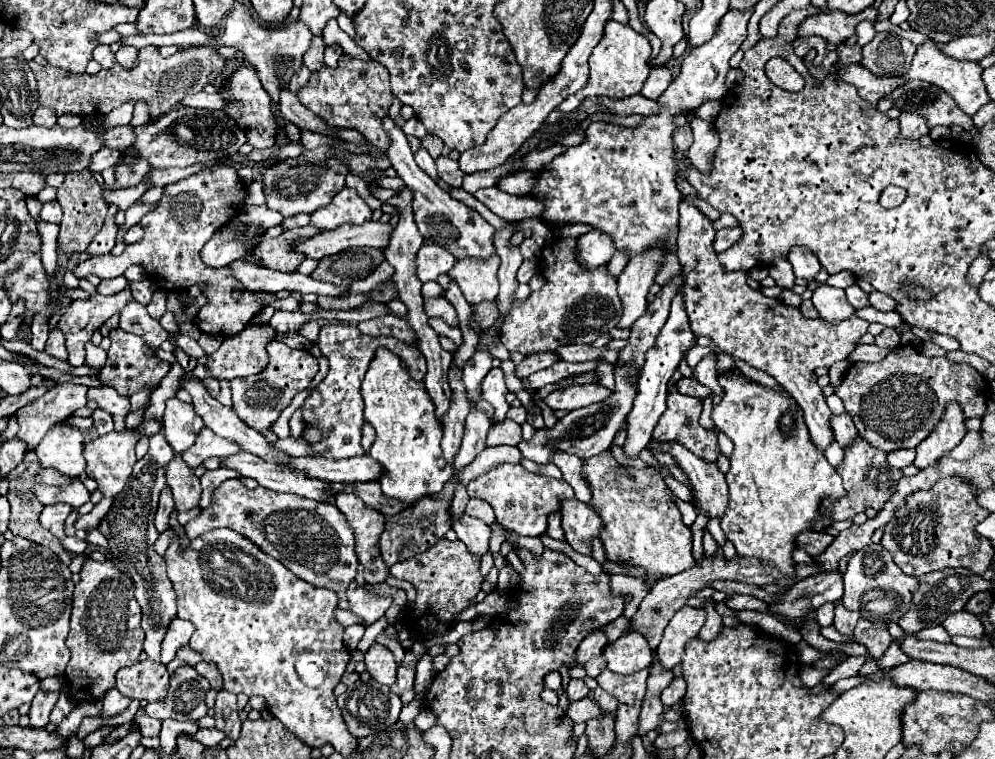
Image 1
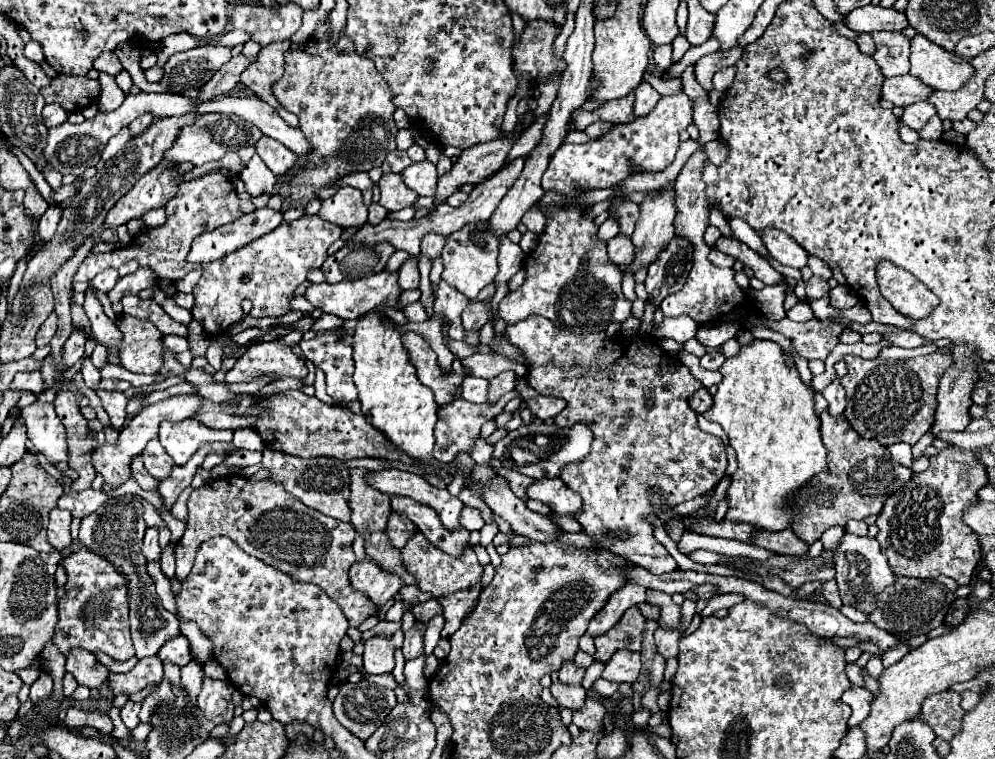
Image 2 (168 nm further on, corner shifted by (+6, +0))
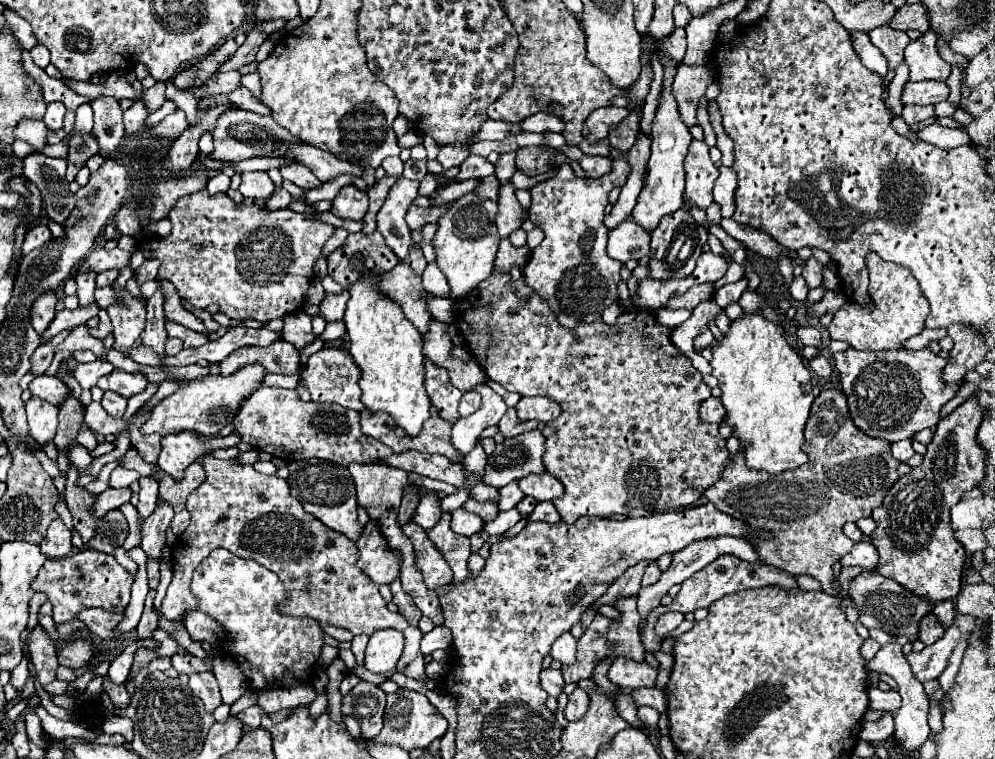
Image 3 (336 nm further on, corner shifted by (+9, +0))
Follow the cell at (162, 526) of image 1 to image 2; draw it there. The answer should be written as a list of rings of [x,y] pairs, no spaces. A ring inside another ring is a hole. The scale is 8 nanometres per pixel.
[[[148,528],[146,536],[144,536],[144,546],[142,552],[146,556],[146,560],[158,560],[160,558],[160,546],[158,546],[158,528]]]

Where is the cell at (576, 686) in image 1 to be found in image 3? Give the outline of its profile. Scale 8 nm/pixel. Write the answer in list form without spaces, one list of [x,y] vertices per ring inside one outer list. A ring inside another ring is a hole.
[[[565,632],[565,636],[559,636],[559,638],[553,642],[551,658],[559,660],[563,666],[573,664],[573,658],[575,658],[575,646],[577,646],[577,640],[571,636],[571,632]]]

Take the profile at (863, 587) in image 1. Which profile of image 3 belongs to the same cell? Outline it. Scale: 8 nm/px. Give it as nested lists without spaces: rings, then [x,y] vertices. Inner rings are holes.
[[[855,542],[855,546],[841,558],[843,566],[861,566],[865,570],[875,570],[879,562],[877,548],[871,542]]]

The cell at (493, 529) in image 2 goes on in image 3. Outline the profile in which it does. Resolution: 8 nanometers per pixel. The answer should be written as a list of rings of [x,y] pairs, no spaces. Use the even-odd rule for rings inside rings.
[[[513,508],[513,510],[507,510],[507,512],[499,512],[499,516],[493,520],[493,522],[487,522],[485,524],[485,532],[489,536],[497,536],[497,534],[505,534],[511,526],[515,526],[517,522],[521,520],[521,514]]]

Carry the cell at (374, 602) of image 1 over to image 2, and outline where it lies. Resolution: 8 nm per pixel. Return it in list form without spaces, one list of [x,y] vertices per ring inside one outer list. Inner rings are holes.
[[[370,558],[354,562],[354,566],[350,568],[350,584],[354,592],[366,594],[374,604],[392,600],[394,594],[404,586],[404,582],[398,576],[386,574]]]

